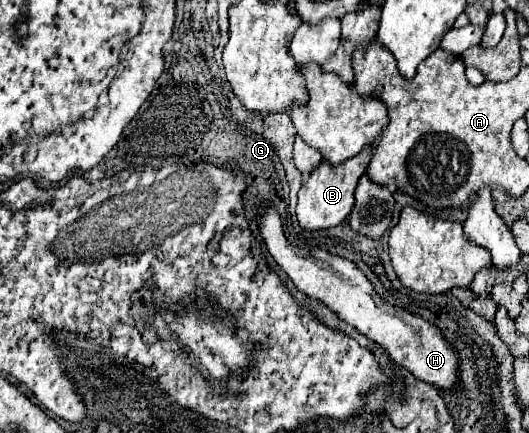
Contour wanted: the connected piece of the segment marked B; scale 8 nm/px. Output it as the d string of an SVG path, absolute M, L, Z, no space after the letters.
M371 148L361 150L361 154L357 154L357 158L349 158L337 166L323 160L321 166L317 166L317 170L313 170L309 174L309 178L303 182L303 186L299 190L297 218L299 218L301 228L321 230L321 228L331 228L331 226L341 224L353 208L353 202L355 202L353 192L355 192L359 178L365 174L369 160L371 160Z

